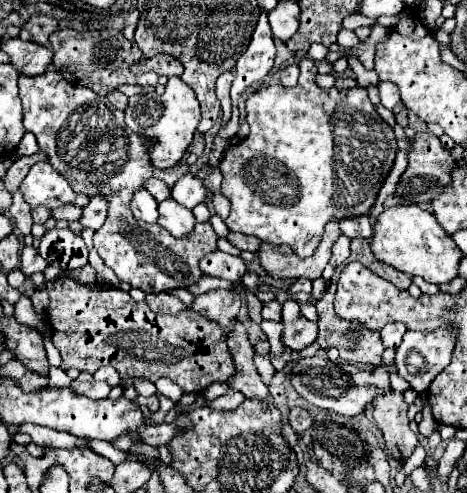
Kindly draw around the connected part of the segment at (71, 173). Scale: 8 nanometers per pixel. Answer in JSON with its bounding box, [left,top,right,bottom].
[18,72,218,292]

